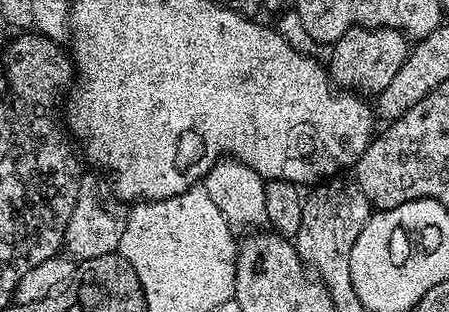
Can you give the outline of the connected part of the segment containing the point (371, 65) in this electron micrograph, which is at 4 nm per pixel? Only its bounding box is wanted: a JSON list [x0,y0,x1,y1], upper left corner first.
[327,27,410,97]

